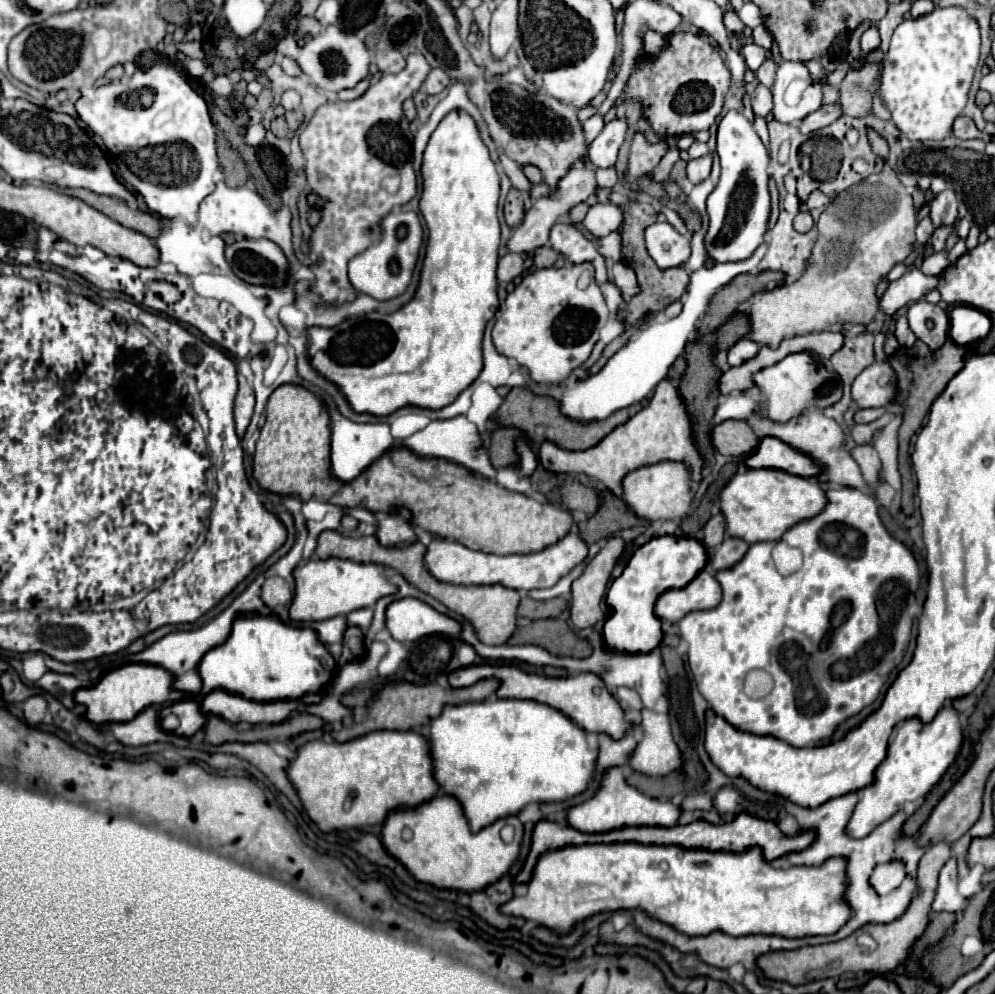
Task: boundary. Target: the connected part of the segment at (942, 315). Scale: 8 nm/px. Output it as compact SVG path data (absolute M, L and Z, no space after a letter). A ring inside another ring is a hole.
M925 300L915 302L907 310L909 326L919 340L923 340L931 350L939 350L949 334L949 316L939 304Z

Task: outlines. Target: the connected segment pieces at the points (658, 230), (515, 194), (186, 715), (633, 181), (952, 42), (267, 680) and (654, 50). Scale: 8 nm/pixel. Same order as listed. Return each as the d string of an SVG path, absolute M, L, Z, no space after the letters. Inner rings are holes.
M655 222L645 230L647 252L659 268L681 266L687 262L691 248L689 240L681 236L669 222Z
M511 188L509 196L505 200L505 222L509 224L509 228L515 228L515 224L519 224L519 220L523 220L523 216L525 216L523 196L517 188Z
M179 700L171 706L165 706L161 710L159 718L165 718L167 714L175 714L179 718L181 724L177 728L177 734L181 734L181 736L193 736L205 724L205 714L201 712L199 704L193 700Z
M637 132L631 142L631 154L629 154L629 164L627 164L627 174L625 174L627 186L637 186L637 182L643 176L651 174L667 150L669 150L669 144L665 140L657 144L649 144L645 136Z
M935 8L931 14L905 20L895 28L877 92L893 114L895 126L909 140L953 136L953 120L963 112L969 98L979 48L979 26L963 8Z
M239 616L225 644L211 648L199 664L203 680L201 696L223 688L257 702L301 698L303 694L323 690L331 680L333 666L335 662L319 642L315 630L287 626L275 616ZM319 658L327 660L329 670L321 668Z
M643 30L643 40L645 40L645 50L649 52L649 56L659 54L667 43L665 35L656 33L653 30Z

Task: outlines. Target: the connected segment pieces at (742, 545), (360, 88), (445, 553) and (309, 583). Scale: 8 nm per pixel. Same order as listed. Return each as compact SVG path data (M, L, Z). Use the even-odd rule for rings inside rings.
M727 536L727 538L721 542L721 546L717 548L715 556L711 558L711 568L713 568L715 572L717 572L717 570L723 570L723 568L731 568L733 564L737 564L737 562L745 556L747 548L749 548L749 544L747 544L745 540Z
M361 80L355 88L347 88L347 90L339 92L337 98L339 98L339 100L355 100L355 98L359 98L359 96L367 90L367 86L369 86L369 80Z
M567 534L559 542L539 552L509 554L509 556L485 554L485 552L471 550L459 542L437 538L437 540L431 540L431 544L427 546L425 566L437 580L449 582L449 584L503 584L515 590L533 590L533 588L555 586L557 580L569 574L569 570L577 566L579 562L583 562L585 556L587 556L587 546L575 534Z
M327 558L327 560L307 560L293 570L295 578L295 596L289 606L291 620L327 620L339 614L349 614L359 608L373 606L381 596L395 594L397 588L381 576L383 566L379 564L361 564L353 560Z

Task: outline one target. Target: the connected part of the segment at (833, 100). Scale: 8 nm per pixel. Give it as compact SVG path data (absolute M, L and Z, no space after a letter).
M815 80L823 88L823 104L839 104L839 90L827 80Z

